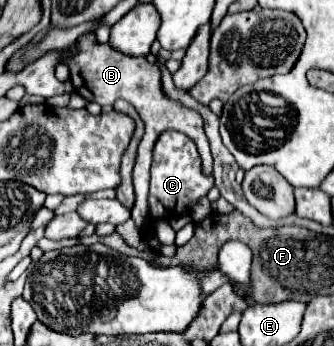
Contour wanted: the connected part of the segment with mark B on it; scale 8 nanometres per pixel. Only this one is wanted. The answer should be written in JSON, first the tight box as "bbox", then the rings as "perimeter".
{"bbox":[61,33,213,229],"perimeter":[[[85,33],[75,41],[75,47],[79,49],[75,55],[61,55],[61,63],[67,63],[71,71],[71,83],[77,89],[75,93],[83,95],[87,101],[95,101],[101,107],[103,105],[113,105],[117,99],[129,101],[139,117],[145,123],[145,133],[143,139],[139,141],[137,147],[137,157],[135,157],[135,167],[133,167],[133,187],[137,201],[131,209],[131,217],[139,229],[147,225],[147,193],[149,193],[149,159],[151,159],[151,149],[157,141],[157,137],[165,129],[177,129],[185,135],[189,135],[203,159],[203,171],[211,173],[213,171],[213,159],[211,159],[211,149],[209,149],[209,139],[203,131],[203,119],[199,113],[181,107],[179,103],[167,99],[161,91],[161,77],[159,77],[159,67],[155,63],[149,63],[145,57],[127,57],[125,53],[119,53],[117,49],[111,49],[109,43],[99,43],[95,33]]]}

